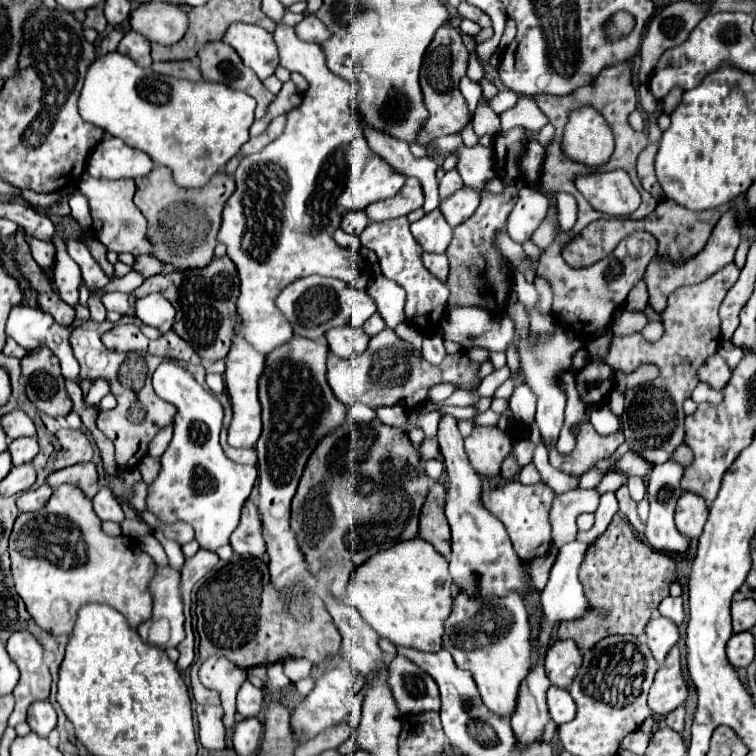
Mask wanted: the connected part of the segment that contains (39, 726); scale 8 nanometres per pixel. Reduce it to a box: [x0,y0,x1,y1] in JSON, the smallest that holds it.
[28,700,56,738]

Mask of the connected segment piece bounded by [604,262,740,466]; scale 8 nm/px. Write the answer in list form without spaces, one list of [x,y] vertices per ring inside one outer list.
[[[732,262],[718,270],[714,276],[704,282],[682,286],[668,296],[666,310],[662,310],[664,334],[658,342],[646,342],[640,338],[614,336],[606,364],[622,374],[632,374],[638,366],[654,364],[660,370],[660,376],[650,382],[650,386],[630,388],[624,392],[626,410],[620,416],[622,432],[626,436],[626,444],[632,452],[638,452],[650,466],[662,464],[672,458],[672,452],[684,442],[684,410],[682,404],[690,398],[696,388],[696,370],[708,356],[712,356],[720,346],[720,318],[718,308],[726,296],[726,292],[734,286],[740,276],[740,268]]]

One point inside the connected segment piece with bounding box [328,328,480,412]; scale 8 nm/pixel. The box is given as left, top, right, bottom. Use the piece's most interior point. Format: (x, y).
(391, 371)

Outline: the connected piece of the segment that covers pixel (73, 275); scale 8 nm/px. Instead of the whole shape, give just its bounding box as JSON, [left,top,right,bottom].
[52,234,82,308]

